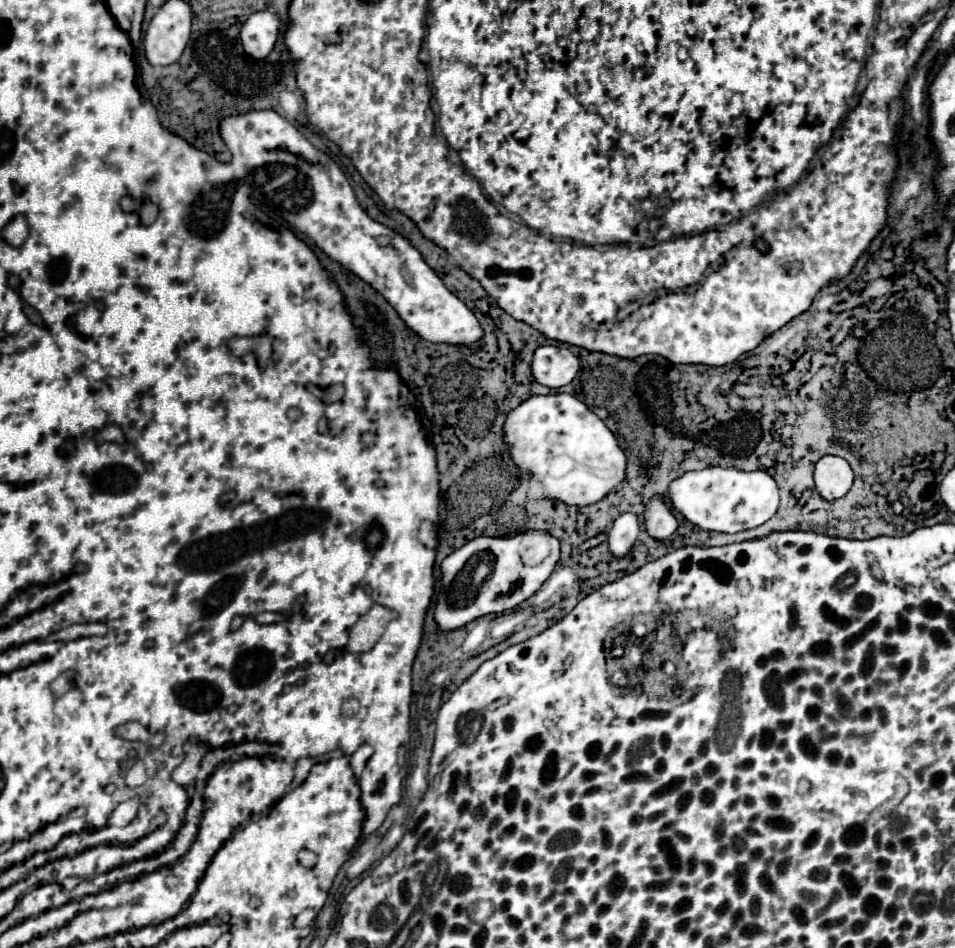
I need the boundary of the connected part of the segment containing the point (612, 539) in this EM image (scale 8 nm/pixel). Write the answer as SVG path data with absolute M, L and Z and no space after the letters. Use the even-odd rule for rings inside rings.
M623 513L609 533L609 549L615 557L623 557L631 551L639 533L639 517L635 513Z

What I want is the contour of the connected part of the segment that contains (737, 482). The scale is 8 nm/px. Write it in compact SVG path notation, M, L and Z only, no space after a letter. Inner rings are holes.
M705 467L703 471L687 471L669 483L669 505L675 513L683 515L685 521L717 533L737 533L763 525L771 519L779 507L779 489L775 479L763 471L741 471L741 469L721 469ZM705 477L719 477L721 481L705 481Z

